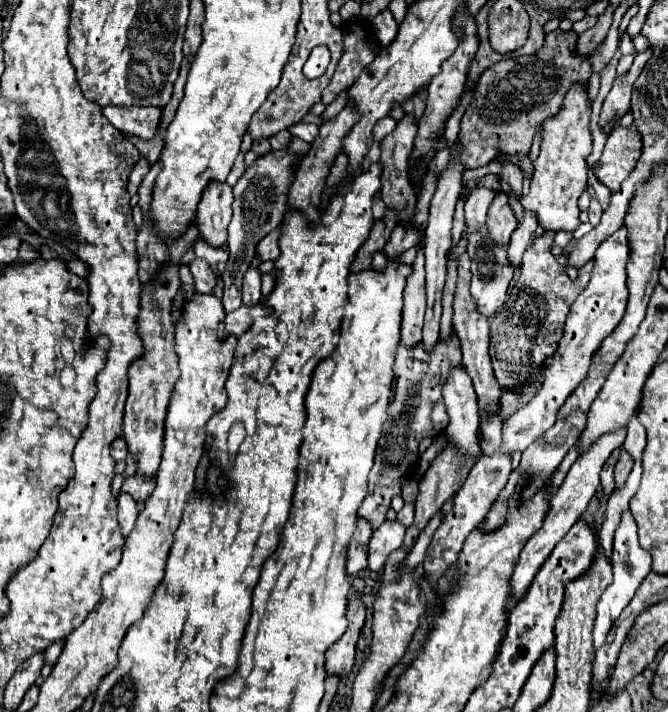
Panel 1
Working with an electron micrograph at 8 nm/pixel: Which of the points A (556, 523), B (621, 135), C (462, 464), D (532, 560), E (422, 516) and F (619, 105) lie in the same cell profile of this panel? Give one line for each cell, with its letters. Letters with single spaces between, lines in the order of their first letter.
A D
B
C E
F

